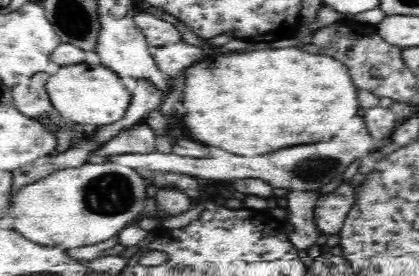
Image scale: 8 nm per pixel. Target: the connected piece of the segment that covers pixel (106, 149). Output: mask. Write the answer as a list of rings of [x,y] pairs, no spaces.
[[[144,122],[133,126],[130,130],[120,132],[118,136],[100,145],[98,149],[94,150],[93,154],[96,156],[112,156],[117,154],[146,154],[147,152],[154,152],[154,130]]]

